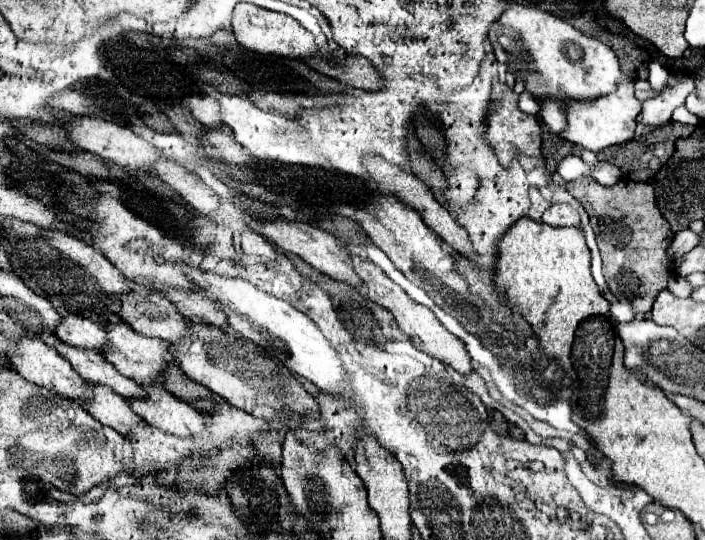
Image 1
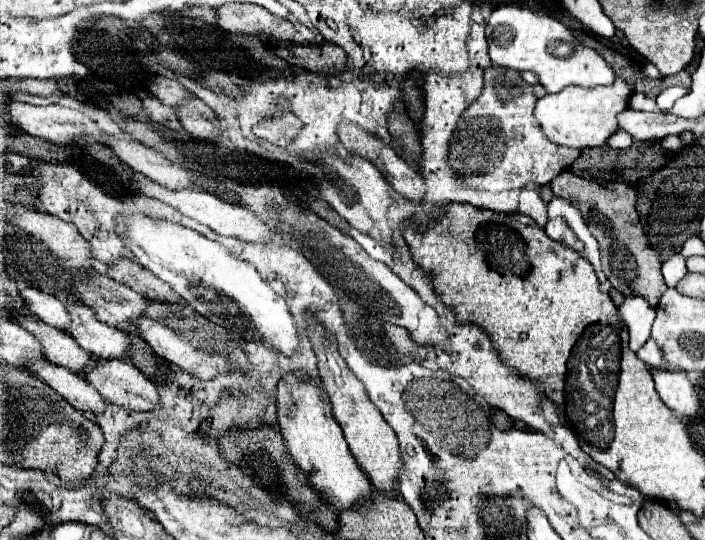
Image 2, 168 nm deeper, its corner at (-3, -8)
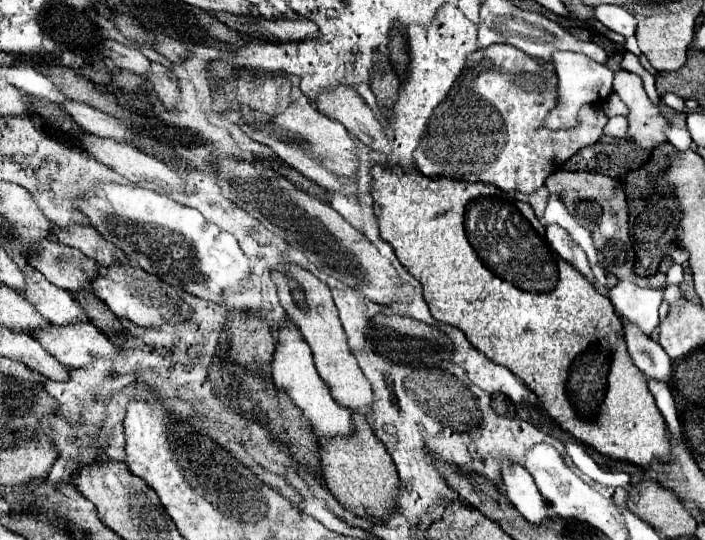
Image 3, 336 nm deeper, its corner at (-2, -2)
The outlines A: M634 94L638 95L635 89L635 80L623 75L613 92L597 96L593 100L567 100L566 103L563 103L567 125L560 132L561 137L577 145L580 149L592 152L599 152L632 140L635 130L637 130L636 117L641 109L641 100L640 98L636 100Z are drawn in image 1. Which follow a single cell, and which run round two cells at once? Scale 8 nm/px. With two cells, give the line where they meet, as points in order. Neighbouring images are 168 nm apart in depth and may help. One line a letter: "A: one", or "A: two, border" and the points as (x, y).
A: one

